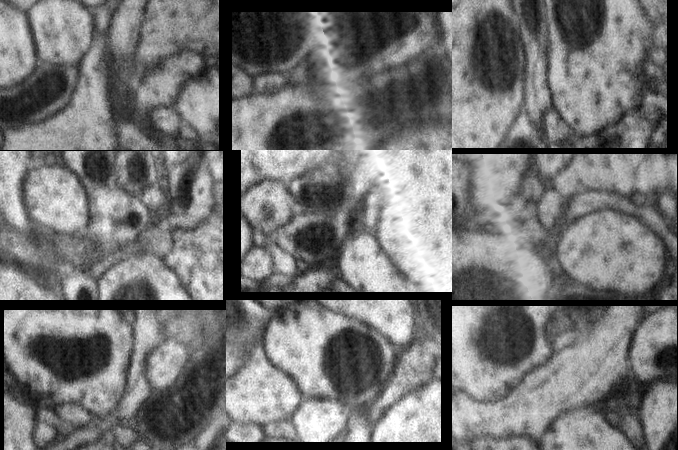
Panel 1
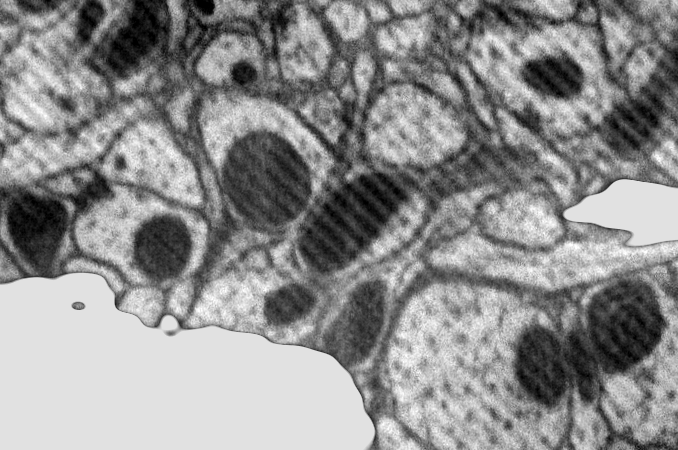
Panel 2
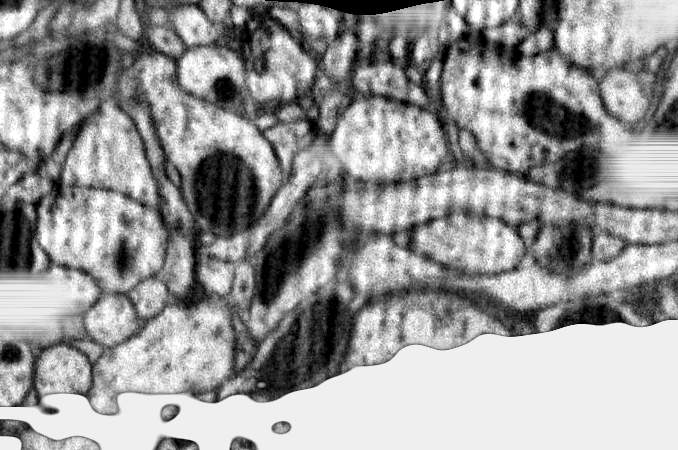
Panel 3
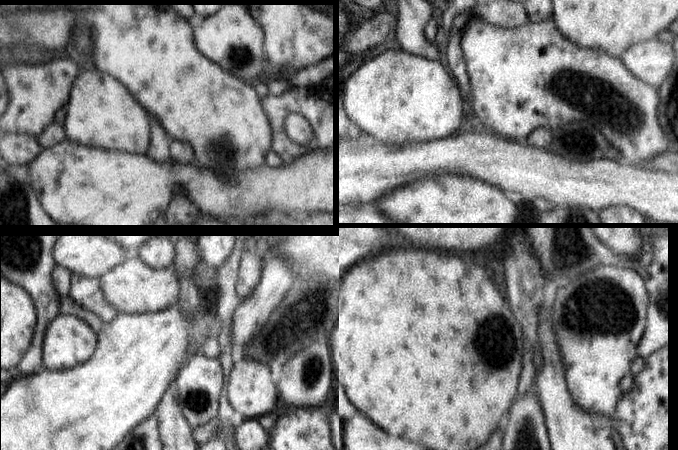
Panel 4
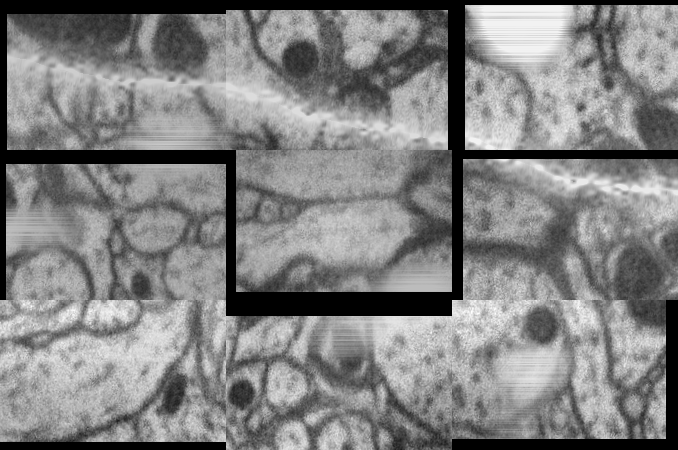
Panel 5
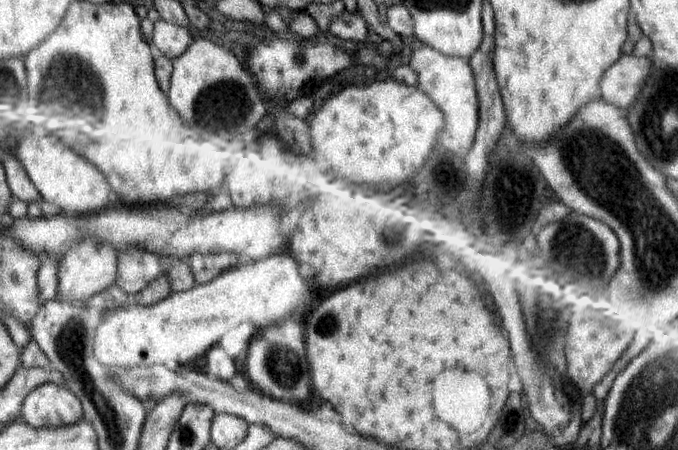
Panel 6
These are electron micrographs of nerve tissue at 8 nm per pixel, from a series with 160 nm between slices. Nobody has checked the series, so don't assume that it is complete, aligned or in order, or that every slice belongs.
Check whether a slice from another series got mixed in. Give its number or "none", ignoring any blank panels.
none

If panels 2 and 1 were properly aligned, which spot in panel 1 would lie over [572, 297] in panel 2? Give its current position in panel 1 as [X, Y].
[82, 279]

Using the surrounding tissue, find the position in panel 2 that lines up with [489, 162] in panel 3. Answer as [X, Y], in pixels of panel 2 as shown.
[521, 141]

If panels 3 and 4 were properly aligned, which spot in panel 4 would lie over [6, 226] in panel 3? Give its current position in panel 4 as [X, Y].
[8, 181]

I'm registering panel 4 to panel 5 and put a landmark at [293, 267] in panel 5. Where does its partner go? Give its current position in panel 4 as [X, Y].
[237, 297]

